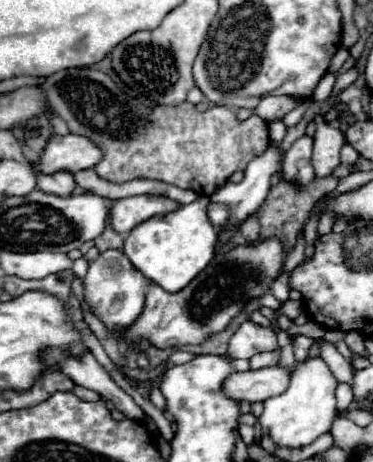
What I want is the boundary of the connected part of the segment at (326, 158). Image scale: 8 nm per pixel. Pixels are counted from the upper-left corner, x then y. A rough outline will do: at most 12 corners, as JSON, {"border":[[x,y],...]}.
{"border":[[315,116],[311,162],[323,178],[339,166],[345,134]]}

